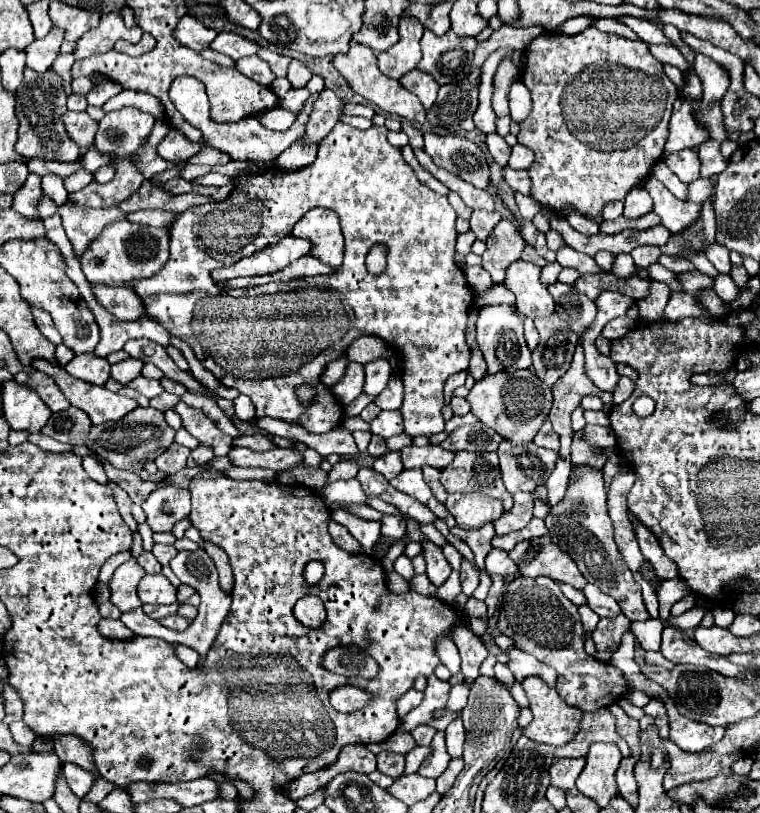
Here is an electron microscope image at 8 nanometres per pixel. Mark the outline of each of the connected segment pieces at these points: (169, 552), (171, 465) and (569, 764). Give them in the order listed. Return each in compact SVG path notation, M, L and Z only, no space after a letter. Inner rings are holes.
M153 545L153 551L151 551L163 565L169 565L169 561L177 555L177 549L173 545Z
M173 443L165 453L161 453L161 455L155 459L155 465L157 465L159 471L165 471L165 473L173 475L173 473L177 473L177 471L181 471L181 469L185 467L189 453L191 453L191 451L189 451L187 447Z
M555 761L555 765L551 765L549 773L551 773L551 783L559 789L571 789L579 777L579 773L583 771L585 761Z

